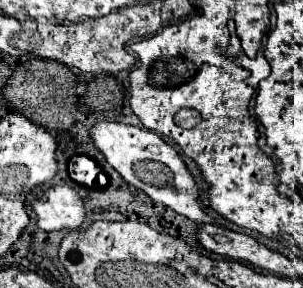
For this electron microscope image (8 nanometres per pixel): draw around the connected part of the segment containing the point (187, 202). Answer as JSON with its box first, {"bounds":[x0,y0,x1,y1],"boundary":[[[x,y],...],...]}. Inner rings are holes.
{"bounds":[89,119,215,223],"boundary":[[[103,119],[103,121],[93,123],[93,127],[89,129],[89,135],[91,135],[95,147],[103,153],[105,161],[129,185],[145,191],[153,201],[163,203],[165,207],[171,207],[173,211],[177,211],[183,217],[189,217],[195,223],[215,223],[201,209],[197,187],[195,187],[193,177],[191,177],[189,169],[185,167],[183,159],[157,133],[143,129],[143,127],[133,127],[133,125],[125,125],[119,121]]]}

